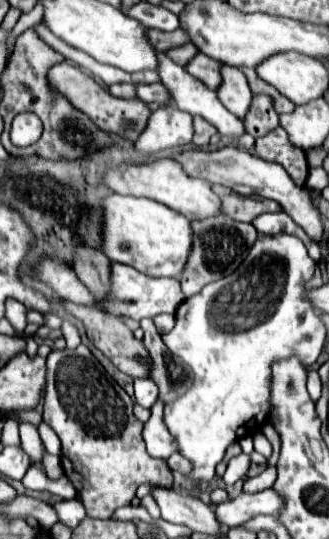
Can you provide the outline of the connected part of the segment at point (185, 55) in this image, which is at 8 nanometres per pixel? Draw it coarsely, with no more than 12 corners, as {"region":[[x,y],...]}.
{"region":[[195,44],[169,50],[167,56],[179,66],[189,64],[199,54]]}

